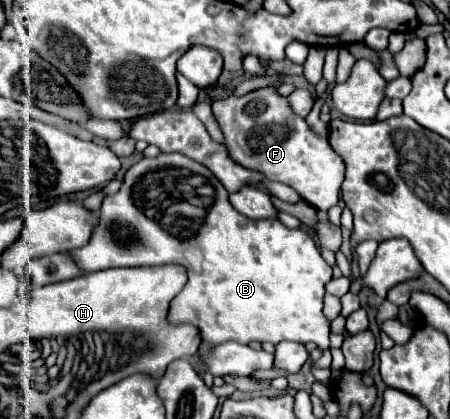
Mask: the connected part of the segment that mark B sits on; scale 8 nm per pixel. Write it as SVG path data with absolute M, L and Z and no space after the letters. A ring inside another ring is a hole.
M171 152L155 158L143 158L127 170L121 190L103 200L99 224L93 230L89 244L69 254L73 254L73 262L77 262L85 272L125 266L183 266L189 280L173 298L167 318L169 324L191 322L197 326L207 346L219 346L229 340L241 344L249 344L253 340L271 344L291 340L301 344L315 342L319 348L329 350L329 322L321 308L325 284L331 280L331 266L321 258L315 240L303 228L285 228L277 218L273 224L267 224L271 220L249 220L231 206L227 196L225 186L215 178L215 174L209 172L207 166L201 166L201 162L185 158L185 154ZM157 178L177 178L177 184L195 186L187 200L193 200L193 206L203 208L205 216L193 238L181 240L171 236L135 206L133 196L127 202L127 186L133 190L141 180L149 182ZM113 224L131 228L137 240L121 242L111 238ZM199 252L203 258L201 272Z

